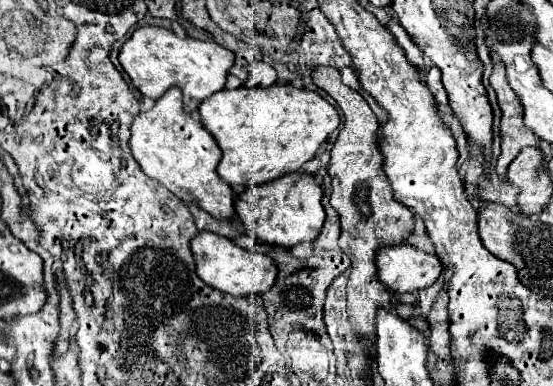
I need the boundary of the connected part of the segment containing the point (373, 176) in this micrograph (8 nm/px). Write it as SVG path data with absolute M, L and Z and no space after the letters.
M334 67L316 69L312 73L314 83L330 93L336 103L340 105L344 113L344 127L334 143L332 157L328 163L328 173L332 177L332 197L330 205L340 215L340 241L338 245L342 251L352 259L352 273L348 277L346 285L346 313L350 319L350 325L354 329L356 339L362 343L362 351L366 357L372 359L372 353L376 349L376 335L374 335L374 317L378 309L392 311L392 293L386 289L386 285L376 275L376 251L382 247L394 247L402 245L408 235L414 231L414 215L412 211L394 199L394 191L390 187L390 181L386 173L382 173L382 153L376 143L376 131L378 131L378 119L364 101L360 93L350 89L342 83L342 75Z

